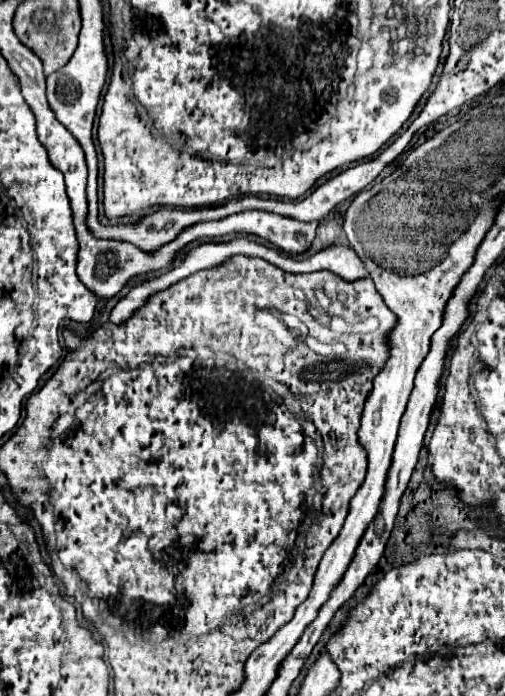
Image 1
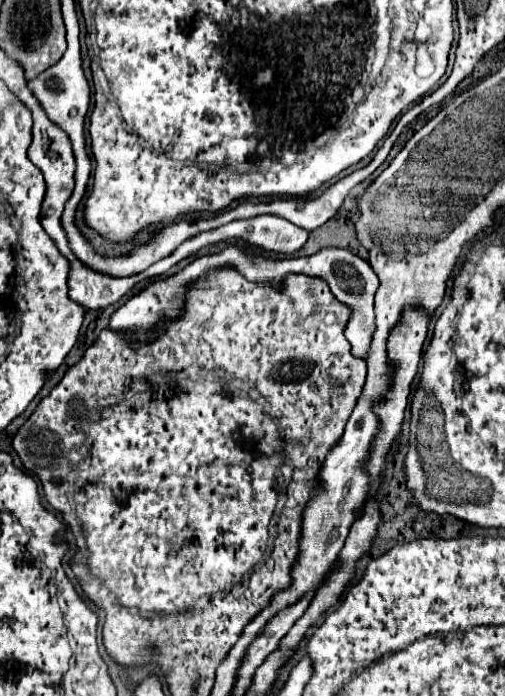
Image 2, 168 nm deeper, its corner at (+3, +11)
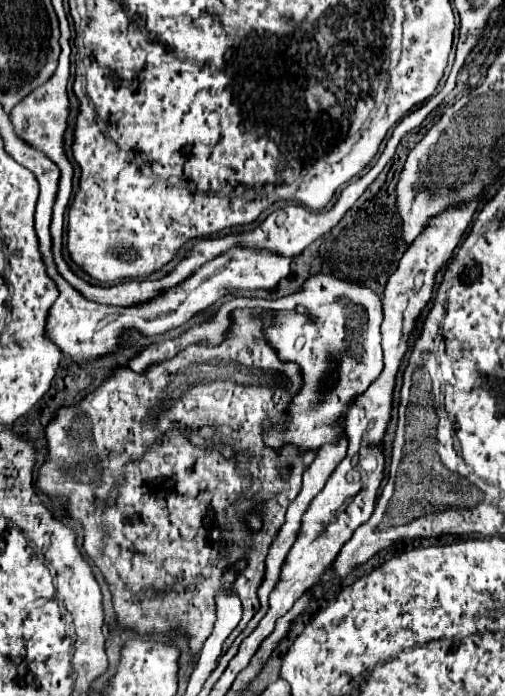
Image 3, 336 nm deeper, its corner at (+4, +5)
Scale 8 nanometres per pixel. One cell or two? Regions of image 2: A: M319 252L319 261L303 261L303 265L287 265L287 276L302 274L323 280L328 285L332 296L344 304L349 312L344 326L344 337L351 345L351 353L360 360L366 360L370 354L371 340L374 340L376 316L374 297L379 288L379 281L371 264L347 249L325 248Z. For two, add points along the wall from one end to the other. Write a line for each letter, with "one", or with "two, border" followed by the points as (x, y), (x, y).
A: one

